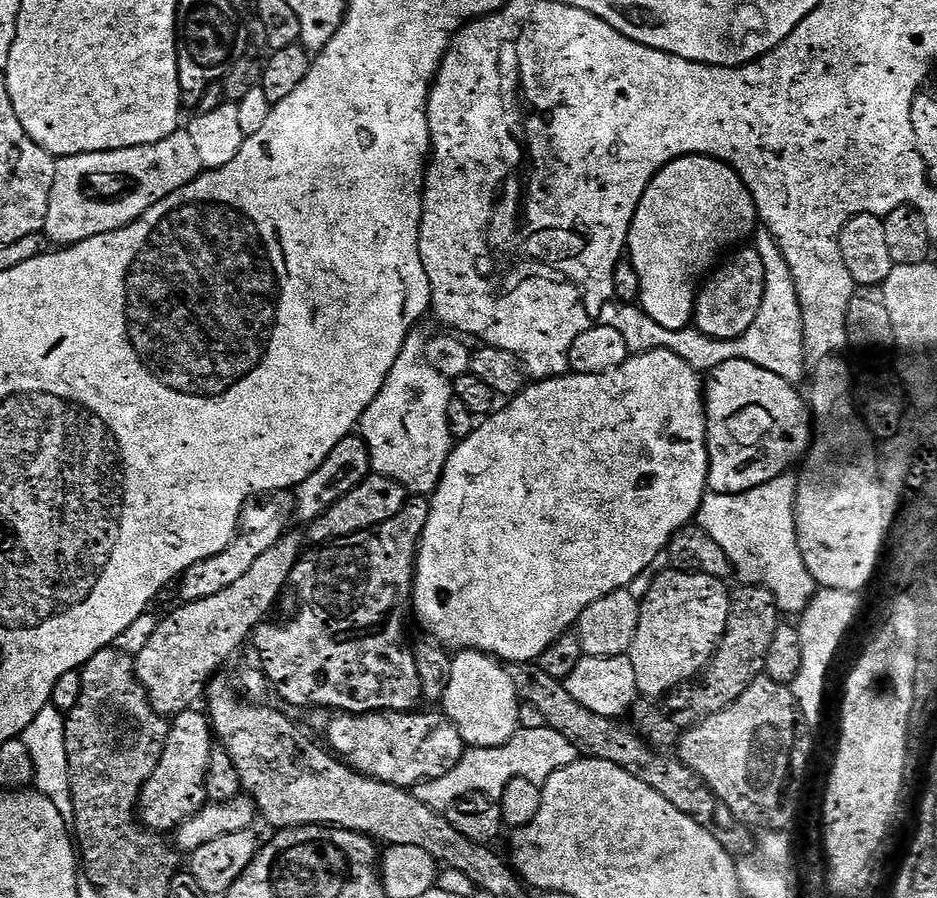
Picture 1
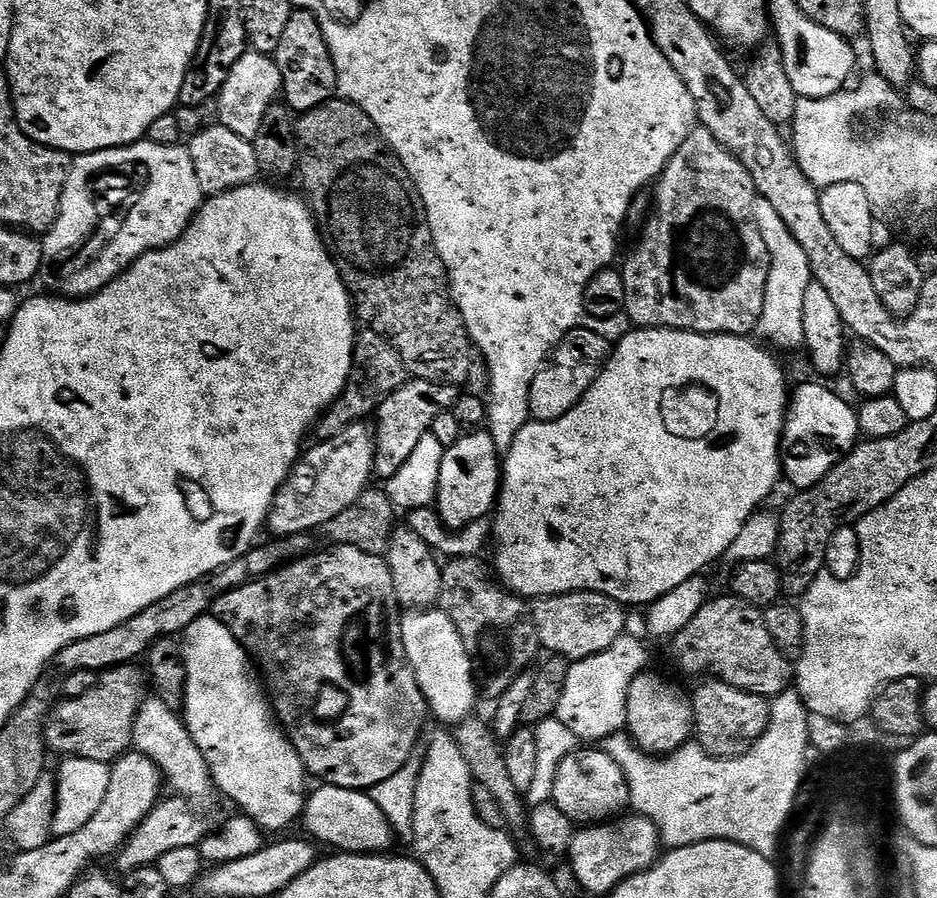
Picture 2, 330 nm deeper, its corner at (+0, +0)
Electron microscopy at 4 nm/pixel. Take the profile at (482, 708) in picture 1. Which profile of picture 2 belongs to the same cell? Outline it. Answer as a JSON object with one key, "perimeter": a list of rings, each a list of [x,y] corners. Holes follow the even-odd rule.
{"perimeter":[[[412,610],[401,619],[402,646],[406,650],[406,658],[416,675],[418,686],[428,703],[429,713],[441,720],[444,726],[455,726],[473,715],[472,707],[478,697],[476,674],[472,671],[472,660],[468,656],[466,646],[462,642],[462,634],[450,622],[450,618],[442,610]]]}

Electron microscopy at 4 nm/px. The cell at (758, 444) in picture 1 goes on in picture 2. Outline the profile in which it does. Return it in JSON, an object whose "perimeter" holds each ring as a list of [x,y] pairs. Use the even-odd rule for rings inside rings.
{"perimeter":[[[804,384],[793,391],[788,405],[788,415],[784,422],[784,438],[782,441],[782,476],[793,484],[793,489],[807,490],[836,464],[840,463],[858,443],[860,427],[856,417],[857,409],[851,408],[836,392],[831,392],[824,384]]]}

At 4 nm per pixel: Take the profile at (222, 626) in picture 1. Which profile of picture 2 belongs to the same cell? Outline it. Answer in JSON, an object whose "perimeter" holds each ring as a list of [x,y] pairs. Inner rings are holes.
{"perimeter":[[[132,664],[109,668],[97,675],[94,690],[82,698],[64,698],[48,714],[44,743],[57,757],[90,758],[111,765],[133,747],[132,727],[146,699],[146,676]],[[141,672],[141,673],[140,673]]]}

